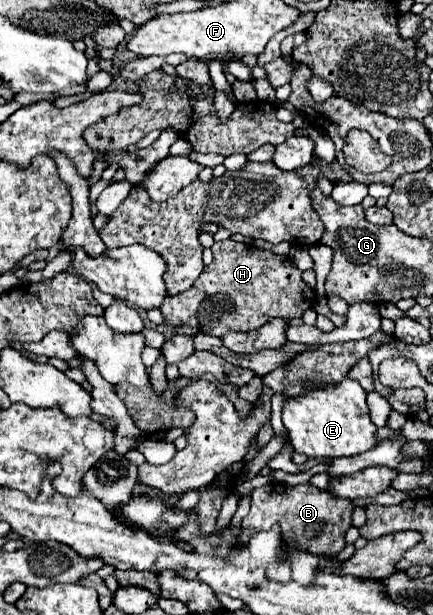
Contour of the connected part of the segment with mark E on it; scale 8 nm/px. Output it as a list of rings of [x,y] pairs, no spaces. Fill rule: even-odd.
[[[342,380],[338,386],[324,390],[312,390],[308,394],[286,400],[282,410],[282,422],[288,428],[290,444],[294,452],[302,452],[308,458],[338,458],[356,456],[376,448],[378,428],[370,420],[366,390],[356,380]]]

